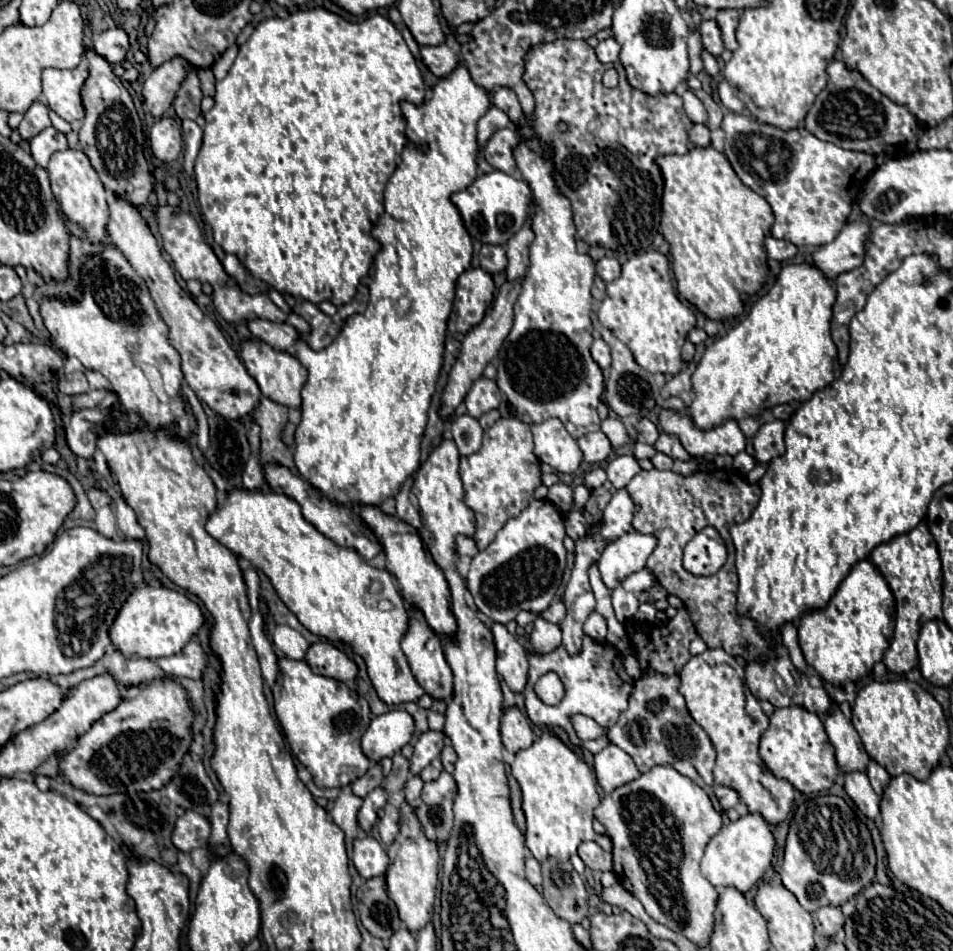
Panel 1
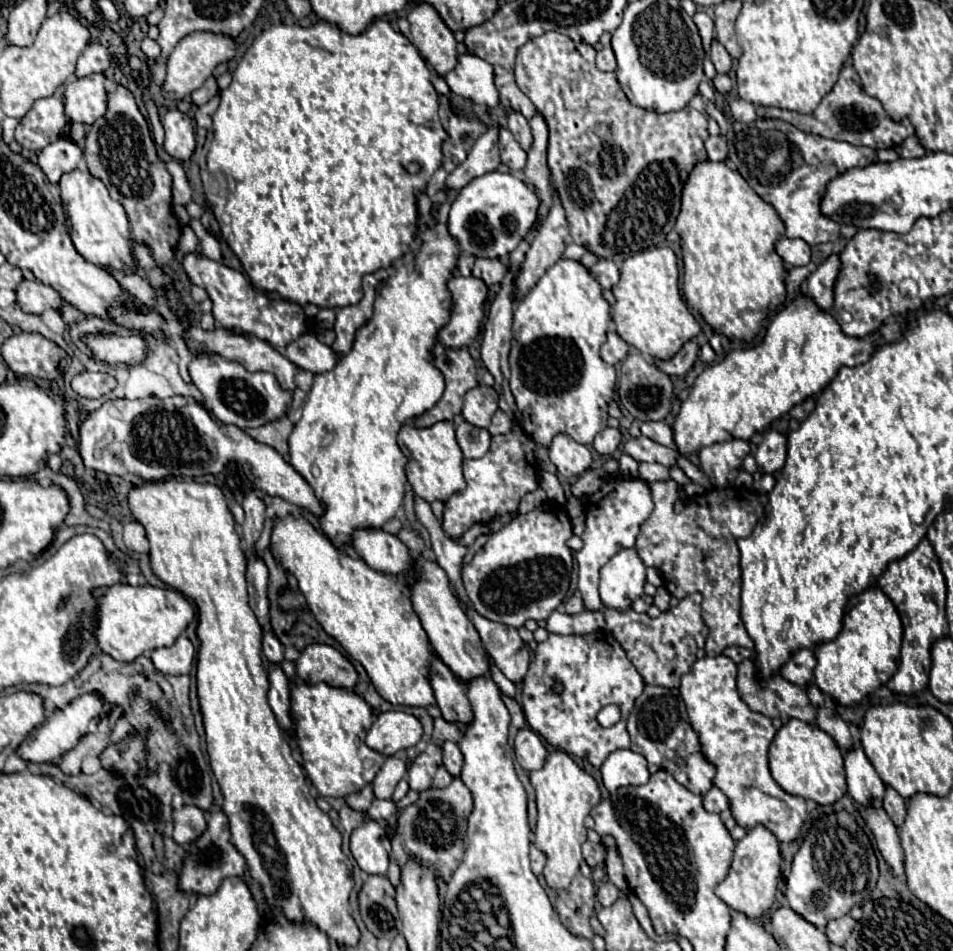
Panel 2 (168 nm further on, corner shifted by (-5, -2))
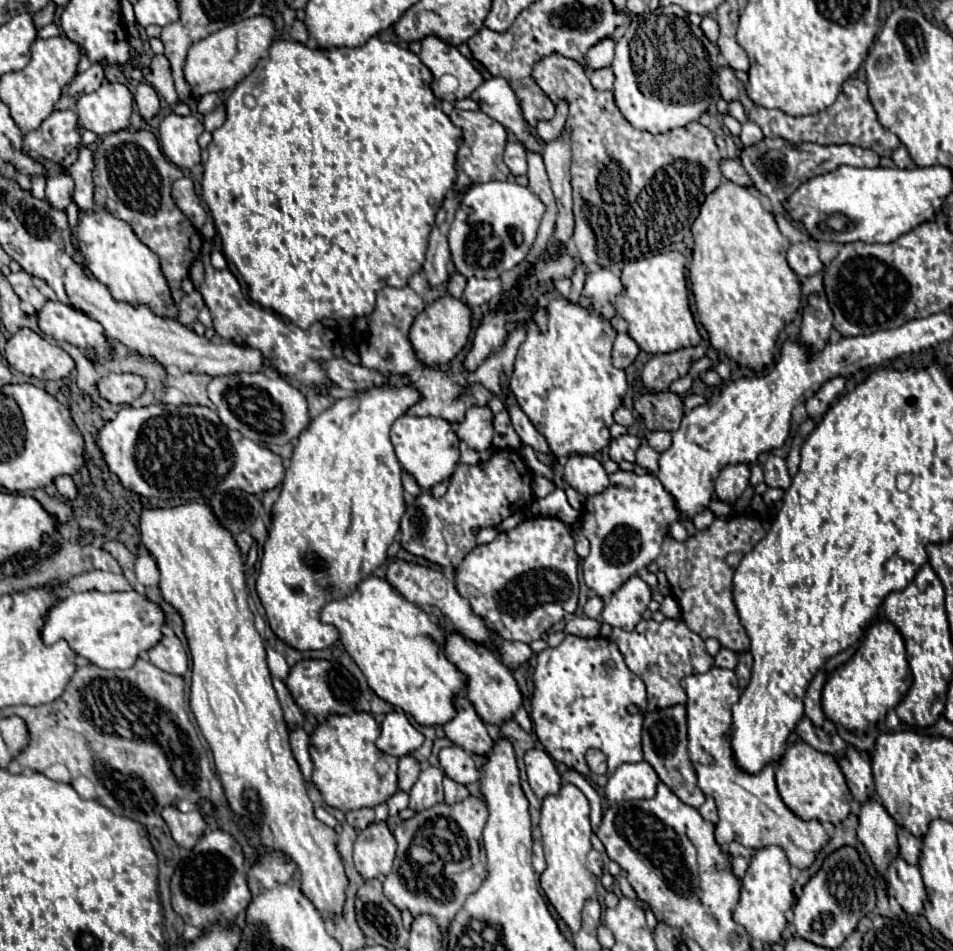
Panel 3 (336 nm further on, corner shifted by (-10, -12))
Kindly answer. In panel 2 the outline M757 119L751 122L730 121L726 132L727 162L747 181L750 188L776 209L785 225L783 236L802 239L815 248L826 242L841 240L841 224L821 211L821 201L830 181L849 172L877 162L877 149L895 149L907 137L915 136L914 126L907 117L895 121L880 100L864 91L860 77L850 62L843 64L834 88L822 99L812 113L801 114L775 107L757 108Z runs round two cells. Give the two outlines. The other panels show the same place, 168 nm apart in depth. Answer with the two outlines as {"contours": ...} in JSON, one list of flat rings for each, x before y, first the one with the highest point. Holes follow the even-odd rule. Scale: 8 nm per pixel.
{"contours":[[[850,62,843,64,834,88,822,99,812,113,801,114,775,107,757,108,757,114,764,118,778,118,794,125,805,133,825,137,834,141,845,141,850,145,870,147,870,149,895,149,907,137,915,136,914,126,907,117,895,121,884,109,880,100,864,91,860,77]],[[759,115,751,122,730,121,725,139,726,161,762,200,776,209,785,225,783,236,802,239,813,248,828,241,841,240,841,224,821,211,826,188,830,181,849,172,849,169,876,163,876,150,825,139,794,128,783,119]]]}

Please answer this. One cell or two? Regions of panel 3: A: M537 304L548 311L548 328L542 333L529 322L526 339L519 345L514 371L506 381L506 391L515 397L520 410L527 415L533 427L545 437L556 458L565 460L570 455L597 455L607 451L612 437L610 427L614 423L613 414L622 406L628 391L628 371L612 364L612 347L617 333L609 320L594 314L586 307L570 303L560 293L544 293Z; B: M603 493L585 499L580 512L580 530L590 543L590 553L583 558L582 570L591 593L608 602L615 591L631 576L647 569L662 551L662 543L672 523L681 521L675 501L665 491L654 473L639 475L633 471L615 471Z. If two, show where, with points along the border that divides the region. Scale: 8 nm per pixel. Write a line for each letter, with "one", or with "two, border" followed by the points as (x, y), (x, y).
A: one
B: one

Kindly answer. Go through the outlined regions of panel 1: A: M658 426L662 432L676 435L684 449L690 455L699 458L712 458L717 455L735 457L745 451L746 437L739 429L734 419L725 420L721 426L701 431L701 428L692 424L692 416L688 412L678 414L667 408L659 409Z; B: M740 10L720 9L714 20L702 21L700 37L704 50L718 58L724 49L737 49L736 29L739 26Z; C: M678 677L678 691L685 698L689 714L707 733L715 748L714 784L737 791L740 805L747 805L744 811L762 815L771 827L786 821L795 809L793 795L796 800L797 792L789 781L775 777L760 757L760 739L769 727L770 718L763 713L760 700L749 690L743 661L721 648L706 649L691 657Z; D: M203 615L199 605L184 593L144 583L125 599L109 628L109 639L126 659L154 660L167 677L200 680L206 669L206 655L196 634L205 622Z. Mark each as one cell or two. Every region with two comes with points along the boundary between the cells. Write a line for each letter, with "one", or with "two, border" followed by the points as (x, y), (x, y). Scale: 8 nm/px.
A: one
B: two, border (714, 19), (720, 34), (725, 48)
C: one
D: two, border (195, 637), (192, 637), (175, 654), (160, 656), (155, 661)

